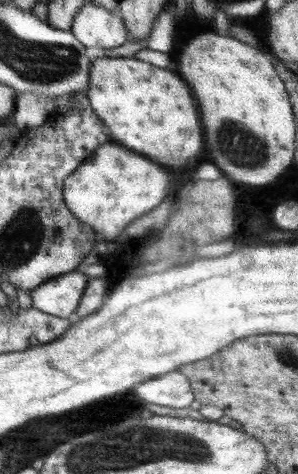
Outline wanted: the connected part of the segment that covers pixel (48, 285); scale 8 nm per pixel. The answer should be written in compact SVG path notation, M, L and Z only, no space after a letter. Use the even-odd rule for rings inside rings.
M77 270L46 280L31 291L32 307L55 317L71 319L87 281L89 277Z

